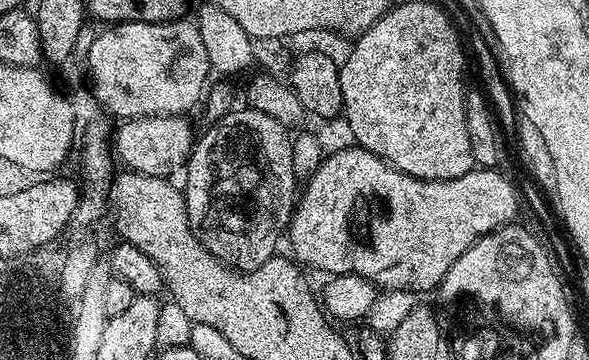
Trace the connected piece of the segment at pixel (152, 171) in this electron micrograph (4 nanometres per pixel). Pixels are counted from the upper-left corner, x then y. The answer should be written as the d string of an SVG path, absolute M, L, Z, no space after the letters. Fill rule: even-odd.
M158 115L129 119L118 124L113 131L113 155L128 171L149 177L171 177L174 171L182 172L187 166L187 156L197 138L191 132L188 120L182 115Z

